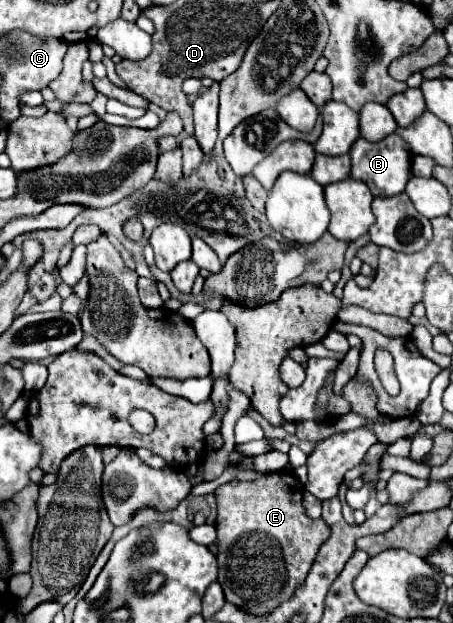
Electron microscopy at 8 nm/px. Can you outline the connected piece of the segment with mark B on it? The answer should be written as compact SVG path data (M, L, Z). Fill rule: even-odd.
M392 133L390 137L386 137L382 141L376 141L376 143L366 141L364 137L358 137L358 141L352 143L350 157L352 157L352 177L358 181L364 181L374 197L390 197L390 195L402 193L408 179L412 177L410 147L396 133Z

